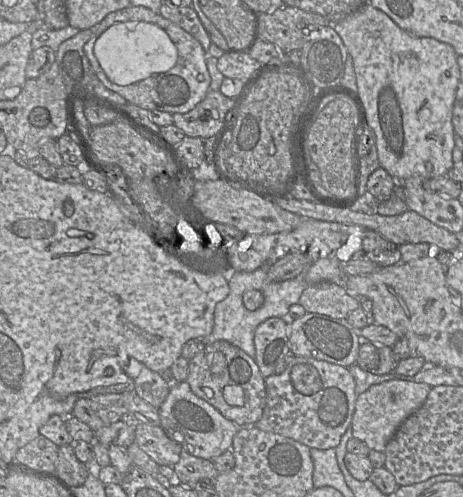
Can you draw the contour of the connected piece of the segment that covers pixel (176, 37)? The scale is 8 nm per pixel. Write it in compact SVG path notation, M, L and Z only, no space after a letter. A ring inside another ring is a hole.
M128 6L106 15L96 26L92 27L92 36L85 43L83 50L90 63L92 70L102 84L109 90L123 97L127 102L147 111L162 111L171 114L184 114L191 111L198 103L205 99L211 84L211 76L207 68L207 52L192 35L184 31L178 25L165 19L160 13L142 6ZM119 22L148 22L163 29L174 43L178 60L170 70L153 74L146 79L130 84L119 86L111 82L99 65L93 49L98 37L110 26Z

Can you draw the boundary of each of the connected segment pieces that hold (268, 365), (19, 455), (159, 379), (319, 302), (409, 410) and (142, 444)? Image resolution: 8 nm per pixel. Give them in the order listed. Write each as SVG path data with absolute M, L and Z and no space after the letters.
M271 317L255 332L255 362L264 379L275 374L277 364L289 354L289 325L281 317Z
M40 434L21 447L16 452L14 460L41 472L56 473L58 449L59 446Z
M135 358L129 359L126 373L134 380L138 396L159 409L169 394L171 384L160 373L147 368Z
M319 282L315 285L309 285L303 291L299 303L307 313L322 314L335 319L347 319L352 311L361 306L356 296L334 282Z
M390 380L369 387L356 398L351 421L353 437L364 442L371 450L384 452L402 423L422 407L431 388L425 383L402 380Z
M141 422L135 427L135 442L158 465L173 467L183 450L160 426Z

